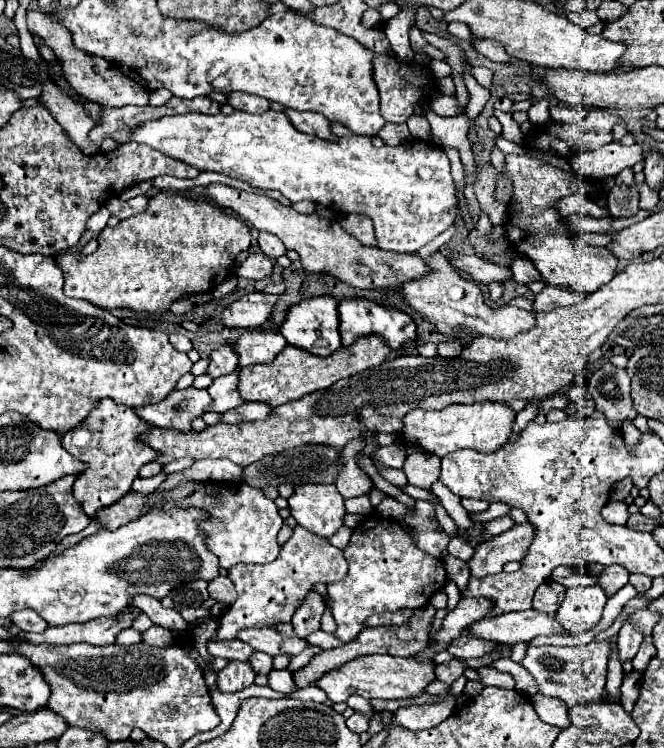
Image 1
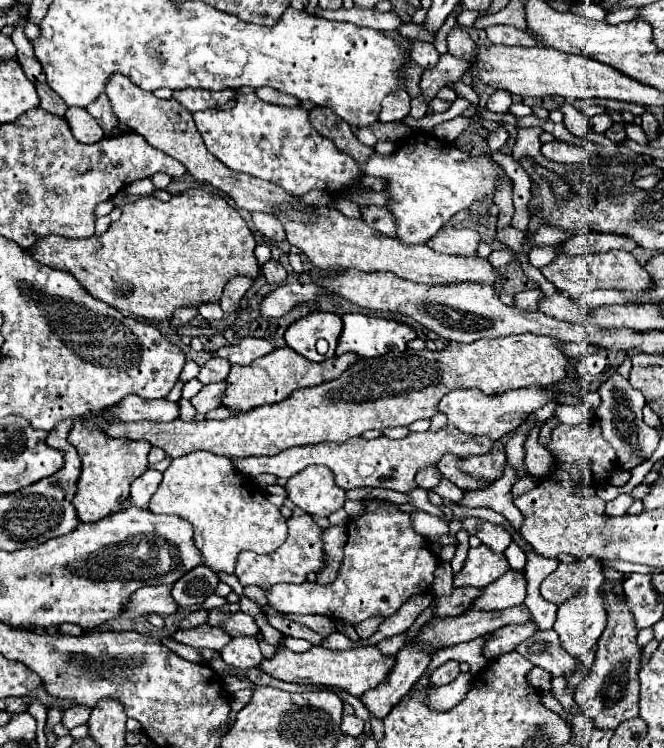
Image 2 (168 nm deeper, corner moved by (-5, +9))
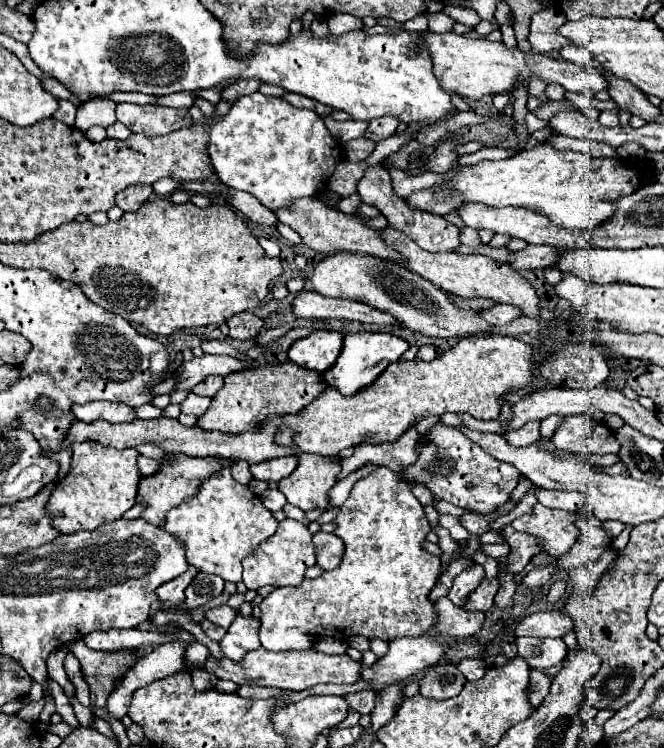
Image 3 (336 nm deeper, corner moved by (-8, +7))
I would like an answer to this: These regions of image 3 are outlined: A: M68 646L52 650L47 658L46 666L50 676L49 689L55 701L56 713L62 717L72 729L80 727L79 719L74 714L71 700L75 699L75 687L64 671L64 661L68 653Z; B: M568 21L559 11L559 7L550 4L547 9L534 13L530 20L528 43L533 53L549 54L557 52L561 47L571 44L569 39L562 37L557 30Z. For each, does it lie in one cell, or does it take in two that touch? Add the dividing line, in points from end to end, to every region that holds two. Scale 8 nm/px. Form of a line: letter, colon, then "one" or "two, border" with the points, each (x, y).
A: two, border (51, 680), (54, 680), (71, 699)
B: one

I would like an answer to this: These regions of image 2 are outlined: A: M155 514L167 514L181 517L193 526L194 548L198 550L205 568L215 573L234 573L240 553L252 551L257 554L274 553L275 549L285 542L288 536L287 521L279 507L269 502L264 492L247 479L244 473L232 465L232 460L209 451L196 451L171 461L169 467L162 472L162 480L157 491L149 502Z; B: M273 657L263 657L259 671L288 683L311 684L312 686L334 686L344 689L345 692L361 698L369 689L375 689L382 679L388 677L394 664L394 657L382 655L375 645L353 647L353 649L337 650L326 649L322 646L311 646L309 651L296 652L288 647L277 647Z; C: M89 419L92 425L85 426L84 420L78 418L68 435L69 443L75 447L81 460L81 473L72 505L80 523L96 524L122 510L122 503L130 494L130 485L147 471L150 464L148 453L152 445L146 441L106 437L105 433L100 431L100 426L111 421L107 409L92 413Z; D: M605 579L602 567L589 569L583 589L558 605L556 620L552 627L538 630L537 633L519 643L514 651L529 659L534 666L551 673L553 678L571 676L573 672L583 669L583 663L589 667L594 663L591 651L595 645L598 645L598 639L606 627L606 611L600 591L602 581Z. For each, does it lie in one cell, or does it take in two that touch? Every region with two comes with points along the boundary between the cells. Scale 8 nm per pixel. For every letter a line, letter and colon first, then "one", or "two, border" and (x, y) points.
A: one
B: one
C: one
D: two, border (552, 627), (560, 646), (582, 663)

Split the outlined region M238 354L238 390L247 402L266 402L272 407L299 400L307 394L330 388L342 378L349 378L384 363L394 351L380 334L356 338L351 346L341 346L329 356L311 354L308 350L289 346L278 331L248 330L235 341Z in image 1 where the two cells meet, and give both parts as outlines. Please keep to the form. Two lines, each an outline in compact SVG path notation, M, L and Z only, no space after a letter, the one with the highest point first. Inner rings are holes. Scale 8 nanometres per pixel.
M248 330L235 341L238 367L246 368L256 364L267 364L278 356L288 341L278 331Z
M369 334L356 338L351 346L341 346L329 356L311 354L308 350L286 345L278 356L267 364L256 364L239 368L238 390L247 402L266 402L272 407L299 400L307 394L330 388L342 378L349 378L373 366L384 363L394 351L380 334Z

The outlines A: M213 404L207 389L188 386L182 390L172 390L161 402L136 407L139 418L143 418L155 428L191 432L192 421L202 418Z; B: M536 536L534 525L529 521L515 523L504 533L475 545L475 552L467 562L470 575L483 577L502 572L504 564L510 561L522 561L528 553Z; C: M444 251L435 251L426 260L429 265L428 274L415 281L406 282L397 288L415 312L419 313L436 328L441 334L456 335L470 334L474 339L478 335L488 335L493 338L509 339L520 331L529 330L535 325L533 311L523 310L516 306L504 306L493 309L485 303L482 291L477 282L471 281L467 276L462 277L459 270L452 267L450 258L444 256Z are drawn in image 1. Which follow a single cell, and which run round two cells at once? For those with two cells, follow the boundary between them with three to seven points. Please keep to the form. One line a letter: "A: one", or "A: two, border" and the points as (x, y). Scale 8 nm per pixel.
A: one
B: one
C: one

